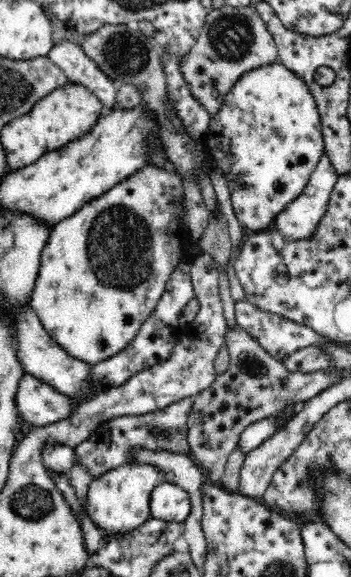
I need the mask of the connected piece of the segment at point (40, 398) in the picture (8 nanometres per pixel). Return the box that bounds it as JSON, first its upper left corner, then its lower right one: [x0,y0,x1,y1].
[16,373,77,427]

